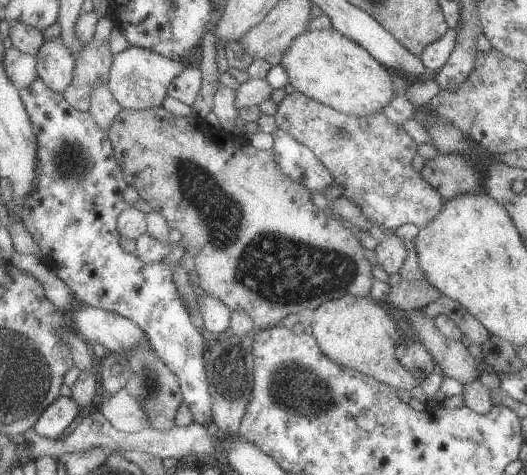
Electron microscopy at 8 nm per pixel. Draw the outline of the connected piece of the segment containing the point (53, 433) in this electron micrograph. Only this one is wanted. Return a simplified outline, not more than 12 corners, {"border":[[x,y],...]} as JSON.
{"border":[[61,397],[45,410],[34,429],[59,438],[75,422],[79,404]]}

